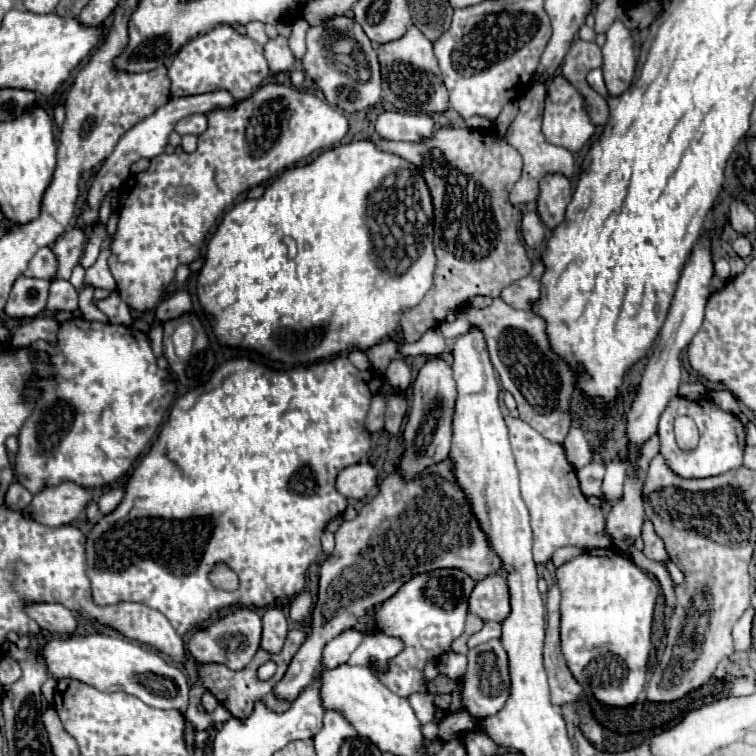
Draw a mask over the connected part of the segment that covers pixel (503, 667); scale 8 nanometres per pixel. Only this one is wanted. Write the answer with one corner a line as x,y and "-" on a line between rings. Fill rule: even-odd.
490,639
468,651
468,669
466,675
460,679
460,685
464,687
464,707
476,719
488,717
500,711
500,707
504,707
510,691
510,677
508,677
506,651
500,639

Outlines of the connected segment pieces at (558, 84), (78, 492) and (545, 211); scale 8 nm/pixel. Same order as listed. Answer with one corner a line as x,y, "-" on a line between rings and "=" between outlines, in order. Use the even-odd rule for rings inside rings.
556,75
552,79
552,83
550,83
550,87
548,87
542,133
544,133
544,137
546,137
548,143
566,147
568,151
580,151
588,143
588,139
594,135
594,123
590,121
590,115
588,115
584,97
562,75
=
60,483
56,487
46,487
34,495
24,515
48,527
70,525
78,519
90,499
92,495
88,489
74,483
=
546,175
540,181
538,215
544,225
554,231
564,221
564,211
572,199
570,181
564,175

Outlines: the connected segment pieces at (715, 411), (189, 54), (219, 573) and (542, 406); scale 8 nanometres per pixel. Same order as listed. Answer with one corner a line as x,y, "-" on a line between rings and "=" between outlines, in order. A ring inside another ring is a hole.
676,395
660,415
658,437
660,437
660,453
664,455
668,467
680,477
714,477
738,469
742,465
742,453
746,447
746,427
742,425
742,421
736,419
736,415
720,409
710,397
692,401
688,397
-
678,415
692,417
700,429
700,445
694,451
684,453
678,449
674,441
674,419
=
230,25
214,27
206,35
190,39
174,57
168,77
172,81
172,97
188,97
228,89
238,101
248,99
270,75
264,49
250,37
236,35
=
218,565
218,567
212,571
212,575
210,575
212,583
214,583
218,589
224,589
224,591
230,589
230,577
236,577
236,573
234,573
232,569
224,567
224,565
=
494,299
492,305
486,309
460,309
452,323
440,323
440,331
444,337
454,339
468,331
470,325
476,325
484,331
492,365
500,375
502,387
514,395
520,419
536,429
540,435
544,435
548,441
564,443
572,427
570,397
576,389
578,371
572,369
568,361
564,361
564,357
554,353
546,333
546,321
534,311
520,311
510,307
502,299

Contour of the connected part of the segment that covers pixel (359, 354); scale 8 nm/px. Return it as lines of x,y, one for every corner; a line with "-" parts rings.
350,351
350,353
348,353
348,359
350,359
352,365
354,365
356,369
360,369
360,371
370,369
370,361
368,361
368,357
366,357
364,351

